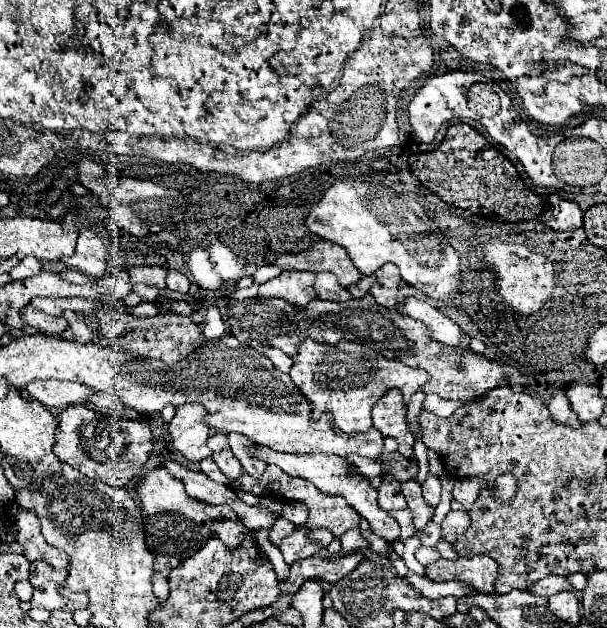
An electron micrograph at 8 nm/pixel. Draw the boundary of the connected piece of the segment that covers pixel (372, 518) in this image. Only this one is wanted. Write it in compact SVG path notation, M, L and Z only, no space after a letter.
M256 447L254 455L266 463L274 463L278 465L284 473L292 475L292 477L302 477L308 479L310 483L314 483L322 493L332 495L332 497L342 497L348 501L348 505L360 513L360 517L364 517L370 525L370 529L376 535L382 535L386 541L396 541L400 535L400 527L394 519L388 519L388 513L382 511L376 503L376 489L372 487L372 483L360 475L356 471L356 467L348 461L348 459L338 459L334 455L292 455L292 453L280 453L268 447Z

